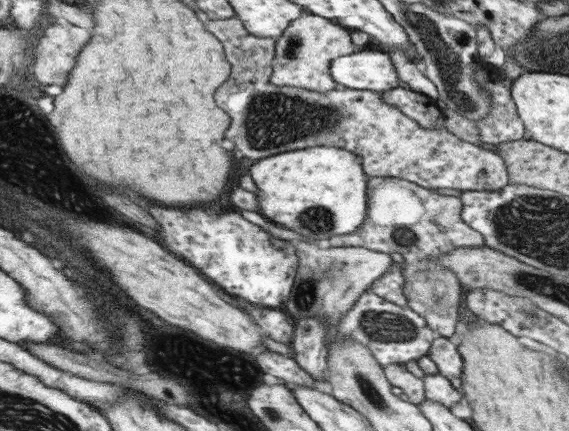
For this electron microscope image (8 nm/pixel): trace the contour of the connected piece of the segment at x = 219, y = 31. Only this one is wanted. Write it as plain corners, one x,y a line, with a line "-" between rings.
239,16
227,20
209,19
206,26
222,41
226,57
233,65
233,77
215,98
235,120
227,136
237,144
237,150
241,150
245,158
261,160
287,150
329,144
359,156
367,180
393,177
411,181
421,188
453,188
463,192
501,191
509,182
504,160
491,150
455,138
444,126
423,128
371,91
337,86
331,91
319,93
293,87
275,87
270,81
275,40
251,34

